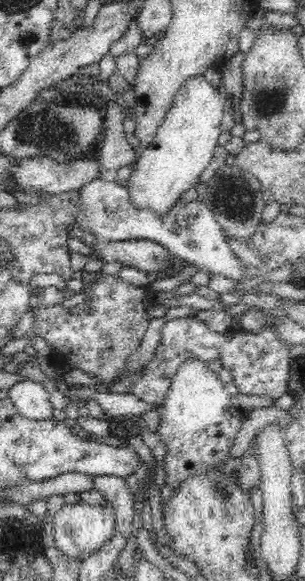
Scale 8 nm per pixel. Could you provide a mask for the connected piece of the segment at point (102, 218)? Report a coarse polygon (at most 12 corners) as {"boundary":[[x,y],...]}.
{"boundary":[[116,181],[81,186],[85,236],[150,240],[238,282],[231,253],[199,199],[157,217]]}

